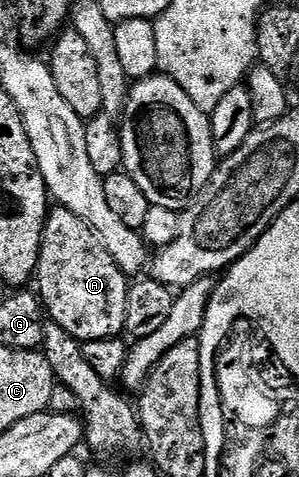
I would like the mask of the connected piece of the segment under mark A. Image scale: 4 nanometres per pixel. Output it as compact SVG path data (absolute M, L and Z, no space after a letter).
M60 207L54 208L49 214L47 233L47 244L41 254L41 263L37 267L35 277L38 282L41 280L39 296L48 320L82 343L91 339L121 337L126 332L128 319L130 278L117 266L113 256L106 251L100 237L96 236L93 230L74 213Z

